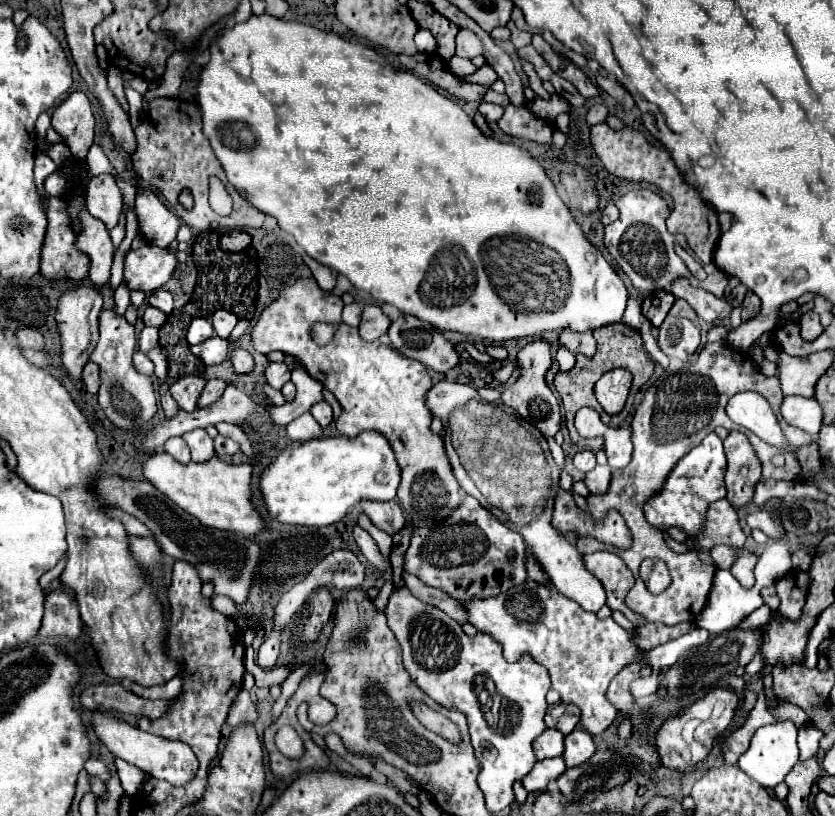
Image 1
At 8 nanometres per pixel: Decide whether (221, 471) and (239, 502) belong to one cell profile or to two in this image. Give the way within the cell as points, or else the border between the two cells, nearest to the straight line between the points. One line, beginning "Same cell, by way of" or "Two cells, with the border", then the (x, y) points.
Same cell, by way of (229, 487)

